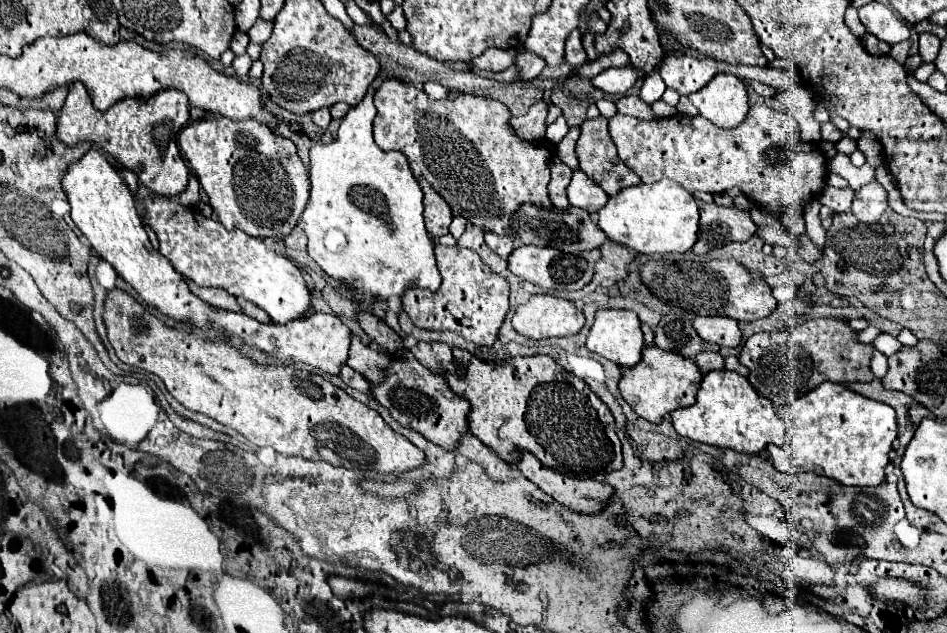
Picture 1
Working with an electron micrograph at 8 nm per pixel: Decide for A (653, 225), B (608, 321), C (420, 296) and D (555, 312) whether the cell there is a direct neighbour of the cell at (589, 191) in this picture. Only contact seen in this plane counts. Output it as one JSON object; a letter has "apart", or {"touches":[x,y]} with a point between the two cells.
{"A":{"touches":[602,206]},"B":"apart","C":"apart","D":"apart"}

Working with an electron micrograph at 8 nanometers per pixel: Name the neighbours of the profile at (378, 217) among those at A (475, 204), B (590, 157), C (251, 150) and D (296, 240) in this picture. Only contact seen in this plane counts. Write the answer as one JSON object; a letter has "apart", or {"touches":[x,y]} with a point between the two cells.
{"A":{"touches":[389,149]},"B":"apart","C":{"touches":[309,194]},"D":{"touches":[304,233]}}

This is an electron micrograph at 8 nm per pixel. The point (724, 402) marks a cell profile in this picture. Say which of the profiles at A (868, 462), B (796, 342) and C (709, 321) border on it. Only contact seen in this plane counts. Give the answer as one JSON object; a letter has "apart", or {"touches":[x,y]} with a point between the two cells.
{"A":{"touches":[784,435]},"B":{"touches":[759,393]},"C":"apart"}

